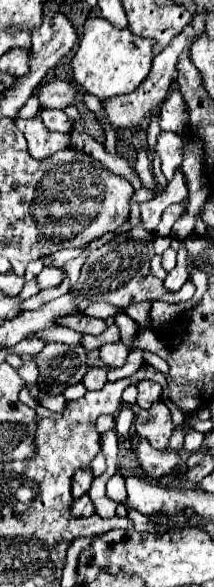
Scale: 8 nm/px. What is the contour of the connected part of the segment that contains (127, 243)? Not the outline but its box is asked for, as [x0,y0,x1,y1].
[78,231,166,307]

